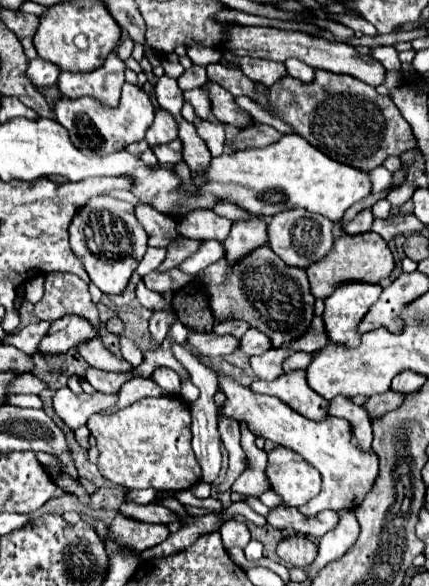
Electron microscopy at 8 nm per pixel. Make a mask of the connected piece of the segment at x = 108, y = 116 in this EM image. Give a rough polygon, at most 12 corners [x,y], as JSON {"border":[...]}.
{"border":[[123,85],[119,107],[61,99],[55,119],[85,155],[143,141],[155,109]]}

